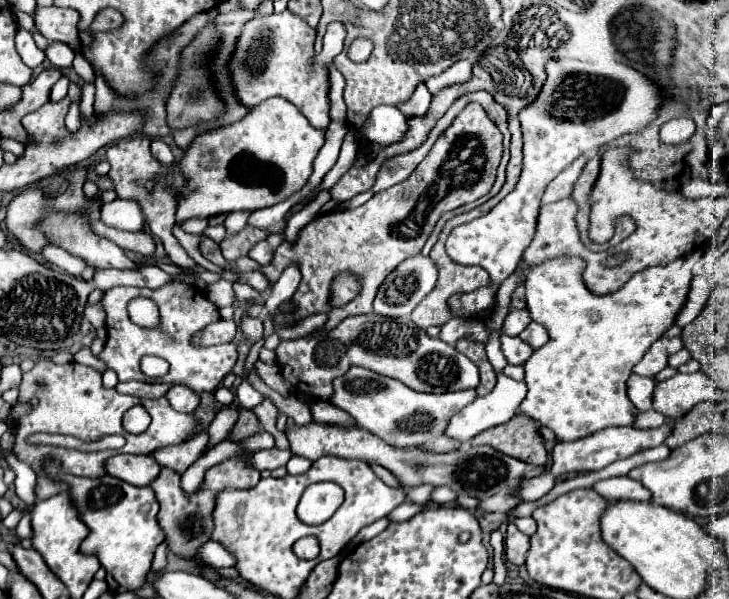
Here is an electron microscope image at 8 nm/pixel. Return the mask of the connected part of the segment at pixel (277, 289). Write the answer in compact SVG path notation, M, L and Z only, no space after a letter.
M288 266L286 272L280 276L278 284L274 284L272 290L268 292L268 298L266 298L266 314L264 314L266 336L274 330L272 314L274 314L276 306L292 298L292 294L294 294L296 288L298 288L298 282L300 282L300 272L298 272L298 268L296 268L296 266Z

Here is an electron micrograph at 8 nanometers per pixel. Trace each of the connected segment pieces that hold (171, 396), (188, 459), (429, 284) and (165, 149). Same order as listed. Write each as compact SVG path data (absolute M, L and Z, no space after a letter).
M182 384L180 386L172 386L168 392L166 392L166 400L170 402L170 406L178 412L186 412L190 414L198 402L200 402L200 396L196 392L192 392L190 388L184 388Z
M206 427L198 432L198 436L190 438L186 442L156 448L152 452L152 456L160 466L168 466L168 468L176 468L178 472L184 472L192 462L196 462L200 456L206 454L208 441L208 427Z
M416 254L408 260L404 260L404 264L398 264L388 274L388 278L382 282L382 286L374 298L374 312L382 314L382 316L392 316L392 318L408 316L420 304L420 300L434 290L436 282L438 282L438 266L434 264L434 260L430 260L428 256Z
M158 138L152 140L152 154L154 154L162 164L172 164L172 162L174 162L174 156L172 156L172 152L170 152L170 146L164 144L164 142L158 140Z

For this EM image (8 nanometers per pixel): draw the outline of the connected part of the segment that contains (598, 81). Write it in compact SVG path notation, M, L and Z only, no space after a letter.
M552 58L546 64L546 82L540 90L540 94L534 98L532 104L524 106L518 112L518 120L522 124L522 140L524 140L524 160L522 160L522 174L516 184L516 188L500 200L488 214L456 226L448 240L446 240L446 254L458 264L478 265L490 274L492 286L500 286L502 280L506 280L522 260L522 252L528 248L532 236L534 236L534 224L536 224L536 212L540 208L540 196L544 194L544 188L550 180L554 180L566 166L570 166L578 156L596 152L600 146L630 134L642 130L646 124L650 124L652 118L656 118L656 108L660 108L660 88L650 84L650 80L644 80L640 72L634 68L628 68L626 64L614 62L614 60L562 60Z

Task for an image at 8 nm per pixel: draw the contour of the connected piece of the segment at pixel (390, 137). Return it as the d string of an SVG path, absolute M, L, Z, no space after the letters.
M376 106L360 130L354 126L350 126L350 128L354 132L366 136L366 140L370 140L370 142L388 146L388 144L402 140L404 132L406 132L406 116L400 110L396 110L394 106Z

